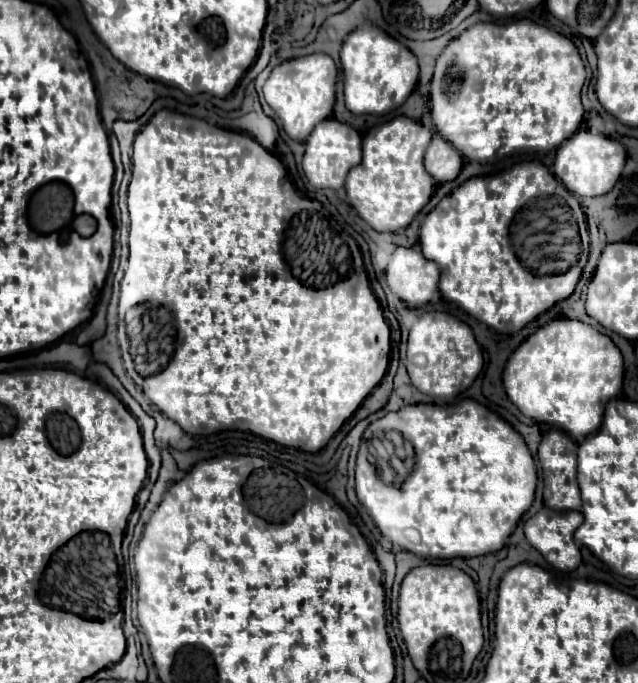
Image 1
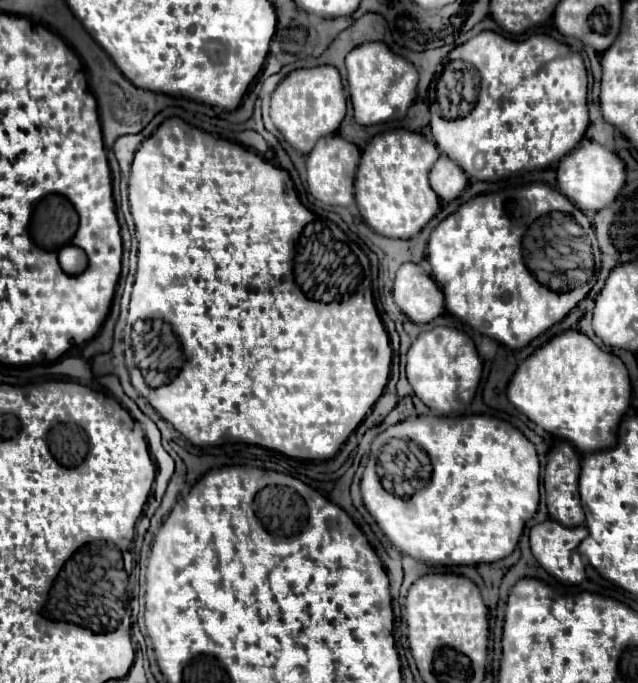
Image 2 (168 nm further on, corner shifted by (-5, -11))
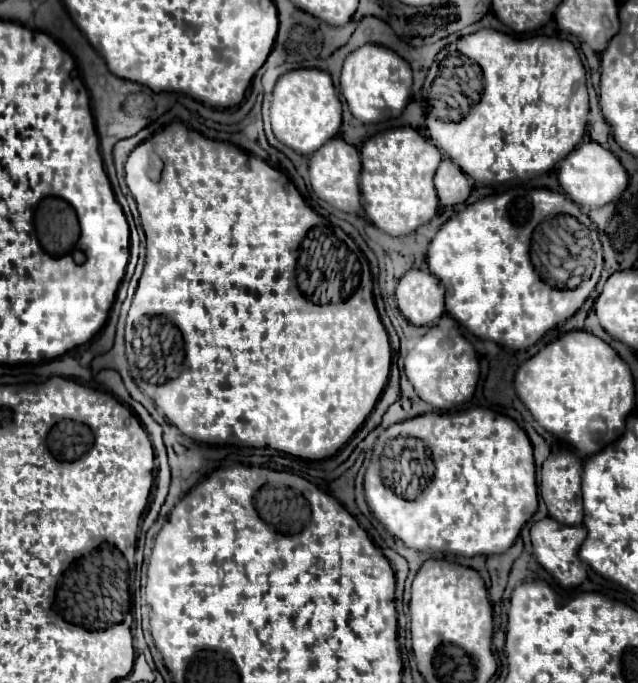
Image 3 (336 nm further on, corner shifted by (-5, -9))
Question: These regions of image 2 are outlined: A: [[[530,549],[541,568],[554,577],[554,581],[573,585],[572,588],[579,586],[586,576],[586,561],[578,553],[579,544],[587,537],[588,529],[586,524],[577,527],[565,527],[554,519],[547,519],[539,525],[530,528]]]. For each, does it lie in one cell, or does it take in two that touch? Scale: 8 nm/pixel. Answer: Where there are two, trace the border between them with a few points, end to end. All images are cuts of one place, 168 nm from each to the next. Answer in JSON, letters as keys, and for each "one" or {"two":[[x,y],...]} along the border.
{"A":"one"}

